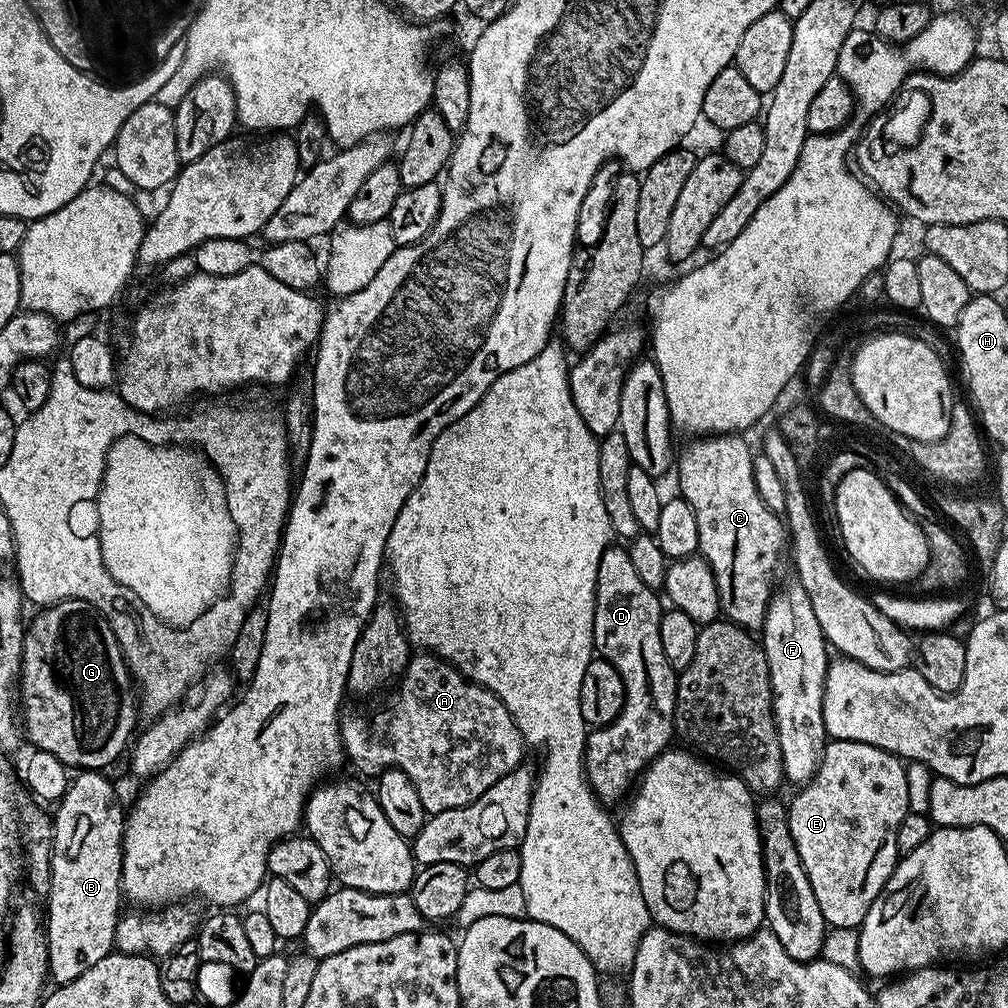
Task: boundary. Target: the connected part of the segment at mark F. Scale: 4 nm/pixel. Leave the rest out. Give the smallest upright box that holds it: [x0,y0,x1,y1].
[762,582,830,786]

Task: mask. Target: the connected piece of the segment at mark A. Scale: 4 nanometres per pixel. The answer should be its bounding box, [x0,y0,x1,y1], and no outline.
[340,654,526,814]

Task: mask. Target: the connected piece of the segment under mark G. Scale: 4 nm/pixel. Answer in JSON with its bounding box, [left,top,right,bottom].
[18,600,138,770]

